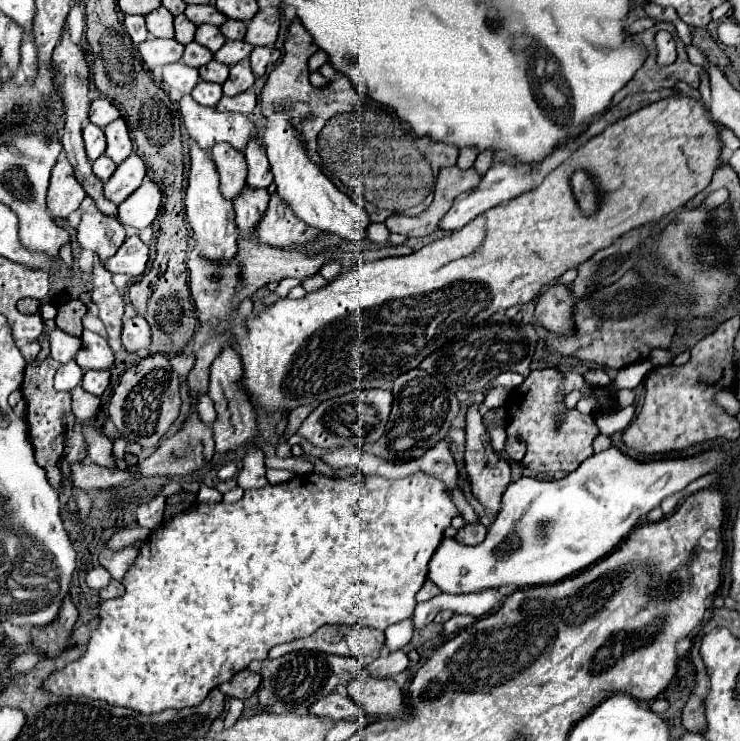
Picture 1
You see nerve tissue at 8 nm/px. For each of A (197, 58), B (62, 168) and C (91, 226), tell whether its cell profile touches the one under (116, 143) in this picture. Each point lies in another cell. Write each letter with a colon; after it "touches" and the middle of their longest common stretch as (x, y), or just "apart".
A: apart
B: apart
C: apart

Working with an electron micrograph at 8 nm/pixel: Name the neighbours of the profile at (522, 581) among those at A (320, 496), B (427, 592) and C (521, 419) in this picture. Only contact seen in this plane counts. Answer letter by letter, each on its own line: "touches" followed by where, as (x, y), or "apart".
A: touches (432, 555)
B: touches (434, 584)
C: touches (582, 462)

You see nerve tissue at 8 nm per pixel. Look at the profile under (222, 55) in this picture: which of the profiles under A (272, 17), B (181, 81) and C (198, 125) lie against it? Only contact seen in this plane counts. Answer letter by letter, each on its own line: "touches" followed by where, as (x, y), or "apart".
A: touches (248, 43)
B: apart
C: apart

